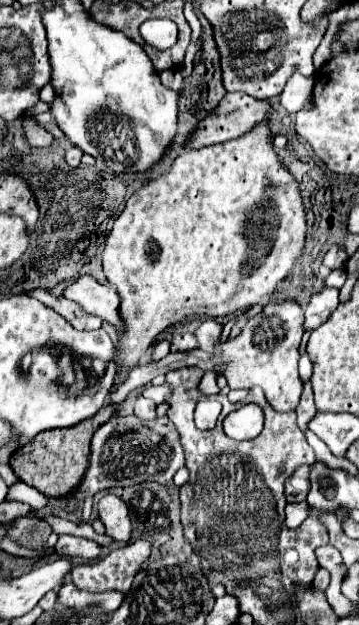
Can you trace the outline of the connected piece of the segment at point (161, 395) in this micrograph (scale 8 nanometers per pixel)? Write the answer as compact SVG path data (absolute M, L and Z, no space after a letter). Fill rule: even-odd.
M163 383L163 385L159 385L159 387L153 387L153 385L147 385L145 389L143 389L143 397L147 397L147 399L151 399L151 401L155 401L155 403L163 403L171 393L169 393L169 385L167 383Z

